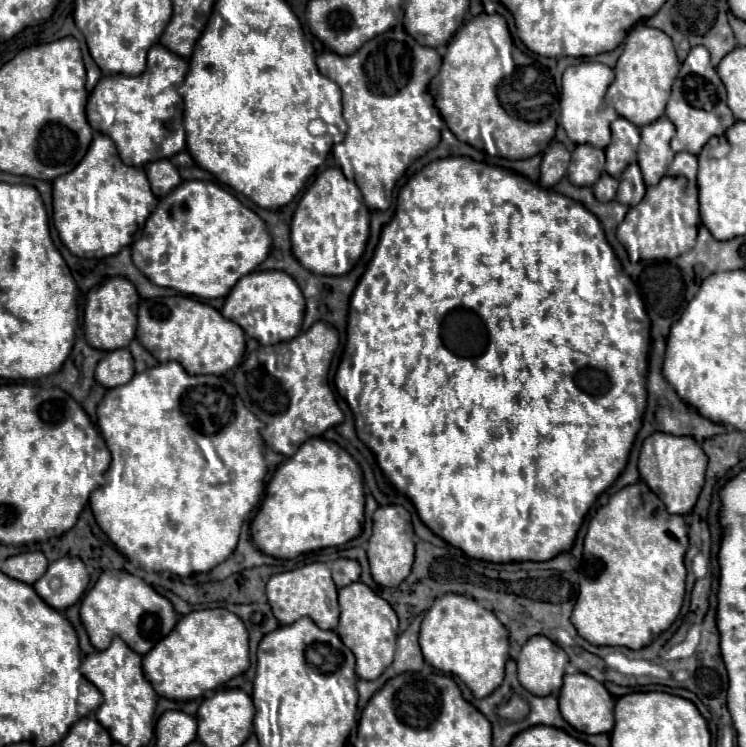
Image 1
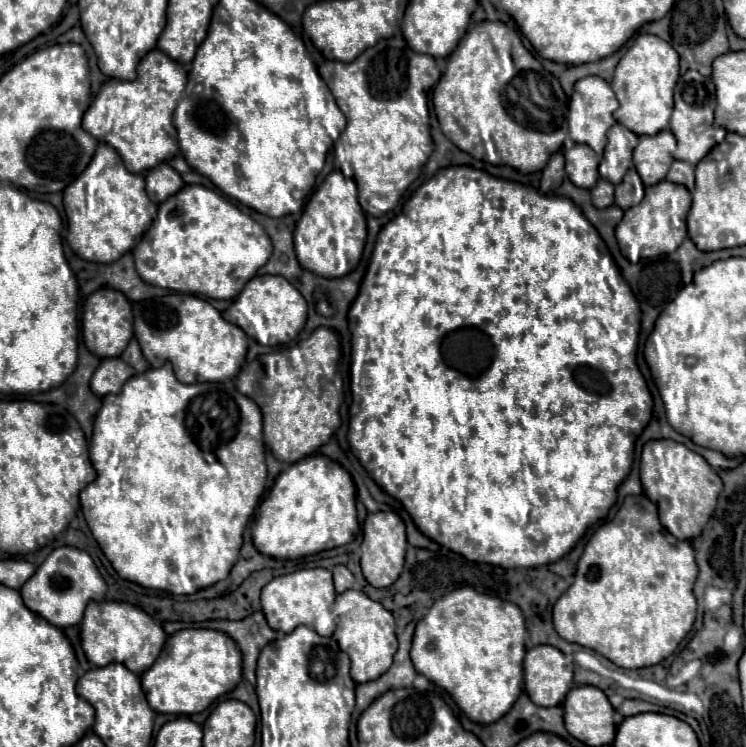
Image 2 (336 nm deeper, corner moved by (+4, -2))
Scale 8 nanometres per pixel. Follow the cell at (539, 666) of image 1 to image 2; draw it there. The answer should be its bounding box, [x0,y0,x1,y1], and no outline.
[524,644,572,706]

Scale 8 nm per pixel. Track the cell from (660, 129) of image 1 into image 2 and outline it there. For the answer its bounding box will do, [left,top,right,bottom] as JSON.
[634,128,676,186]

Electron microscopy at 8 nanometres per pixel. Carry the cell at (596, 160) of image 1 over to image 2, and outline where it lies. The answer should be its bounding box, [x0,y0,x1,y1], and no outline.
[564,144,600,188]

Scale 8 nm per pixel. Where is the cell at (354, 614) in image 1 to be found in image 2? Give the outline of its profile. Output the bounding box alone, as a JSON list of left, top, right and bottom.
[334,590,398,682]

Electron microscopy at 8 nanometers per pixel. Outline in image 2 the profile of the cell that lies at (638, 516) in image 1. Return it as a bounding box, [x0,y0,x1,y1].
[554,494,698,668]

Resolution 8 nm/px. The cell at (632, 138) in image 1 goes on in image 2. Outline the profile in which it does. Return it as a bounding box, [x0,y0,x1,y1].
[600,124,638,184]

